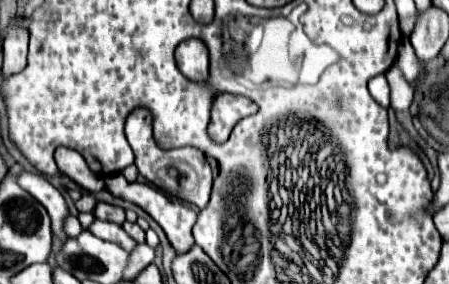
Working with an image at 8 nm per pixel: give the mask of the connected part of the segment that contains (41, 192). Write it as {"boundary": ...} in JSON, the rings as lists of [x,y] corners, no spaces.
{"boundary":[[[21,173],[19,185],[23,189],[27,189],[27,193],[31,193],[41,205],[45,205],[45,209],[51,215],[53,235],[57,235],[61,239],[61,243],[65,243],[69,237],[63,231],[63,223],[69,217],[69,209],[67,209],[63,195],[43,175],[37,175],[37,173]]]}

